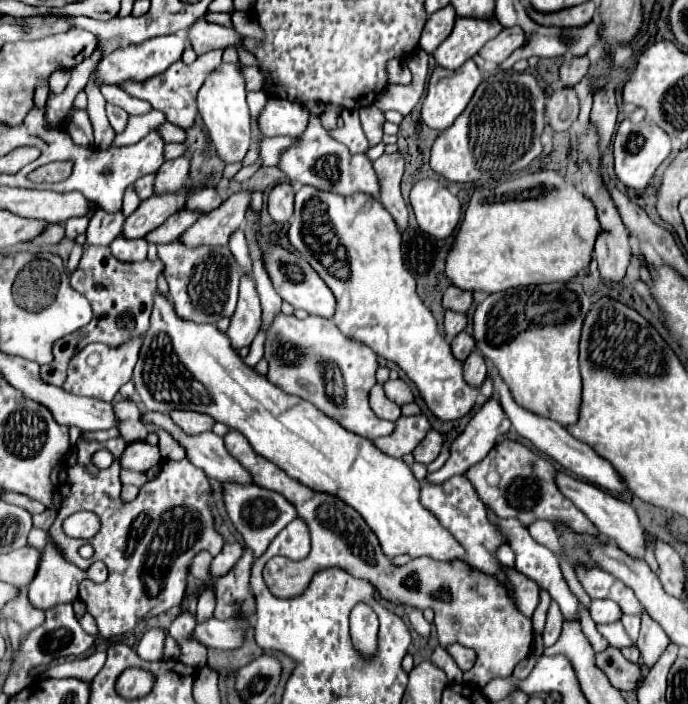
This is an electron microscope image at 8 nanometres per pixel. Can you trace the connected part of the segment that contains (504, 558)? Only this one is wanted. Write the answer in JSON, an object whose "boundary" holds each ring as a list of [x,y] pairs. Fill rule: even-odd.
{"boundary":[[[500,546],[497,556],[499,556],[499,560],[503,562],[503,566],[515,568],[515,552],[513,552],[513,548],[509,548],[509,546]]]}

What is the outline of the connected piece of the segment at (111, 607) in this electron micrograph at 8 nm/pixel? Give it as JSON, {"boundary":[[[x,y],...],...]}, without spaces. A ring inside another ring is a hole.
{"boundary":[[[120,435],[117,438],[109,439],[105,442],[95,442],[95,440],[83,440],[79,438],[75,444],[77,450],[77,462],[75,466],[67,468],[67,478],[61,486],[61,494],[65,496],[65,500],[61,500],[61,508],[57,510],[57,518],[49,530],[53,542],[61,548],[61,552],[65,554],[67,560],[71,560],[73,564],[77,564],[79,568],[87,570],[93,562],[101,560],[105,562],[109,576],[105,582],[95,584],[91,580],[83,580],[81,588],[79,588],[79,600],[87,606],[87,612],[95,618],[99,634],[103,638],[111,638],[111,636],[119,636],[125,634],[129,630],[135,628],[135,624],[147,616],[157,616],[163,610],[169,610],[171,606],[179,606],[183,600],[183,592],[187,586],[187,568],[191,564],[191,558],[199,552],[199,550],[209,550],[211,556],[217,556],[223,548],[223,538],[221,534],[213,528],[213,516],[207,510],[207,498],[211,498],[211,486],[207,482],[207,476],[201,468],[195,468],[187,458],[179,460],[179,462],[165,462],[161,466],[161,472],[157,474],[157,478],[149,480],[149,484],[145,484],[141,488],[141,494],[135,498],[135,502],[131,504],[121,504],[119,486],[121,466],[118,460],[115,460],[107,470],[99,470],[91,464],[91,454],[107,448],[113,456],[118,459],[126,448],[126,443]],[[79,510],[89,510],[89,512],[97,512],[99,520],[101,520],[101,528],[99,532],[89,538],[89,540],[75,540],[69,538],[61,524],[67,516],[79,512]],[[83,544],[91,544],[95,548],[93,558],[85,560],[79,556],[79,546]]]}

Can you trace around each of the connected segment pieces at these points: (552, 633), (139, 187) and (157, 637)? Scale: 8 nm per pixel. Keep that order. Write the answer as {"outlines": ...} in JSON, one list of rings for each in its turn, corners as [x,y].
{"outlines":[[[[551,600],[549,612],[547,612],[547,622],[545,622],[545,628],[543,628],[545,646],[553,646],[557,642],[557,636],[561,634],[561,628],[563,628],[563,616],[561,616],[559,604],[555,600]]],[[[153,174],[139,178],[139,180],[133,184],[133,188],[135,188],[135,192],[137,192],[137,196],[139,196],[141,200],[147,200],[149,196],[153,196]]],[[[151,628],[143,638],[141,642],[137,644],[137,654],[143,658],[143,660],[161,660],[163,656],[163,638],[165,638],[165,632],[161,628]]]]}

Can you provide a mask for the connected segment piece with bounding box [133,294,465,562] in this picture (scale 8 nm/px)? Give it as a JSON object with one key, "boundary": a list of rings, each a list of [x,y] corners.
{"boundary":[[[157,294],[151,326],[143,338],[143,346],[139,352],[139,362],[133,372],[133,384],[141,404],[147,410],[169,414],[173,410],[193,410],[211,416],[215,422],[223,422],[231,430],[243,432],[253,450],[263,458],[277,464],[289,478],[299,480],[307,488],[315,492],[325,492],[331,496],[339,496],[345,504],[351,504],[353,510],[361,514],[361,518],[369,524],[369,528],[379,538],[383,554],[387,558],[395,558],[407,554],[411,558],[429,556],[439,562],[465,562],[465,550],[451,536],[441,522],[421,506],[419,490],[421,484],[413,476],[411,468],[399,460],[385,456],[375,444],[367,438],[361,438],[353,432],[341,428],[335,420],[313,408],[313,404],[301,400],[299,396],[289,396],[275,384],[271,384],[265,376],[259,376],[253,368],[247,368],[239,354],[231,348],[229,338],[221,334],[213,324],[193,324],[177,318],[173,304],[169,298]]]}

